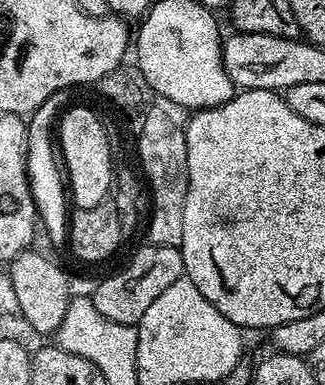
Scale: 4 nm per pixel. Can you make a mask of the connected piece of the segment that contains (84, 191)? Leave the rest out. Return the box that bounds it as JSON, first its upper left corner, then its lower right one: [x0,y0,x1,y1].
[59,108,115,208]

